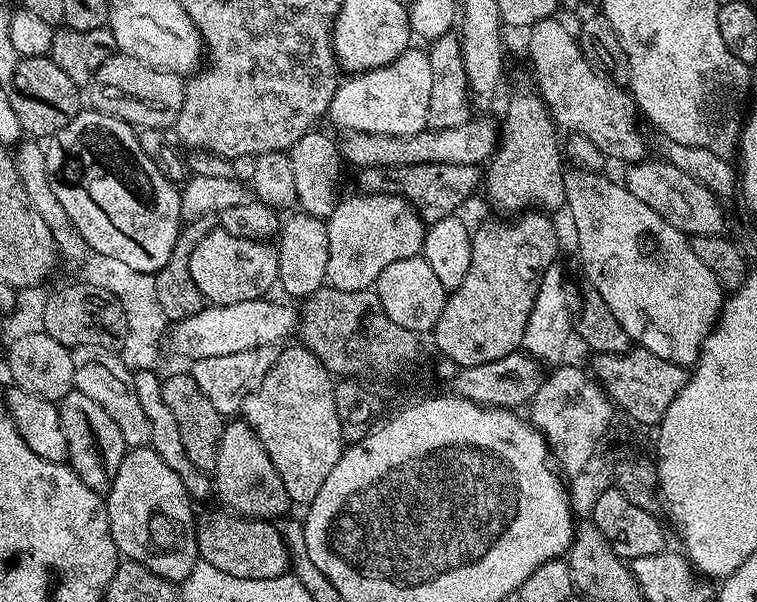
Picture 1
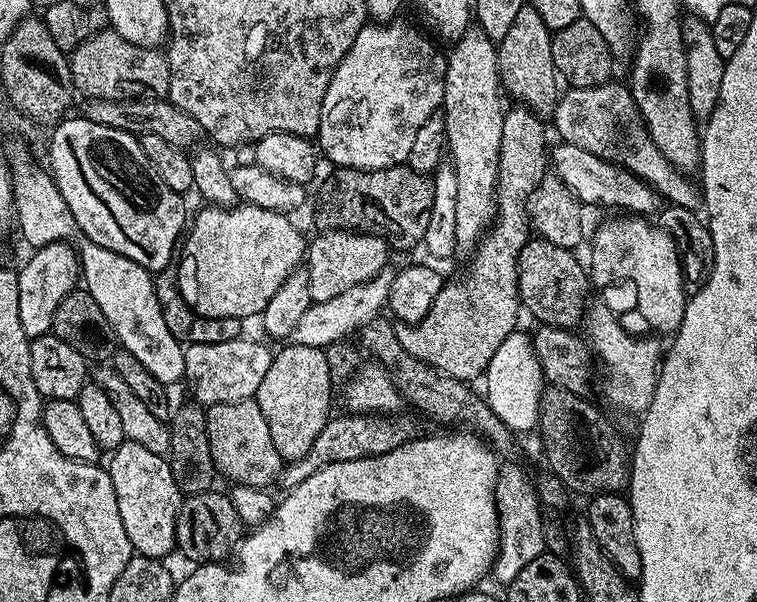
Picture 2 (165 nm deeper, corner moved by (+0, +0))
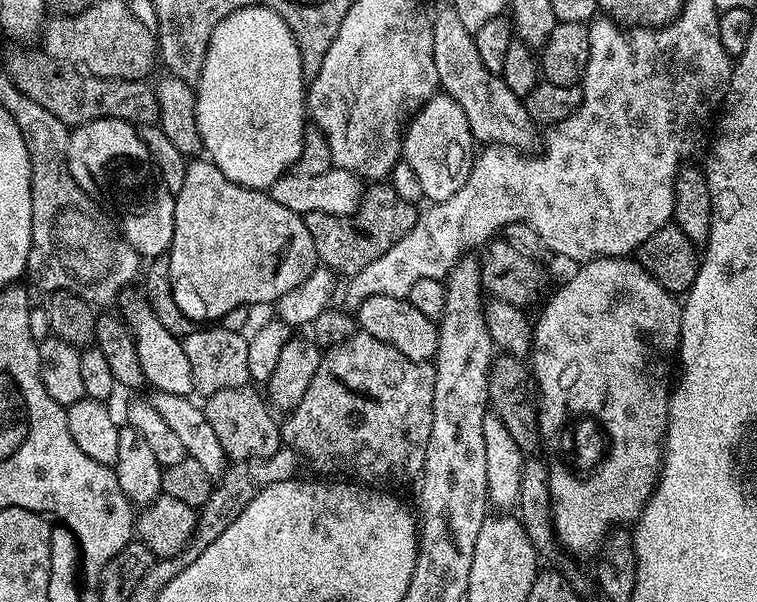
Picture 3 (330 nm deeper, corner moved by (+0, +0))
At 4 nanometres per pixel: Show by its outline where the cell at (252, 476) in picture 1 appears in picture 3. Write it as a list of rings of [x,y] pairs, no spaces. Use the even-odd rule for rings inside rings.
[[[252,386],[218,390],[203,401],[206,418],[214,434],[218,434],[218,442],[222,442],[222,450],[229,461],[270,458],[270,454],[282,447],[281,425],[275,420],[277,417],[267,399],[255,390]]]

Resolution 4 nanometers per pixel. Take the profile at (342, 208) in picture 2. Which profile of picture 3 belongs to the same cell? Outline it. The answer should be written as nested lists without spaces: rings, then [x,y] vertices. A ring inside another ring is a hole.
[[[376,182],[363,193],[355,213],[349,216],[331,216],[329,213],[306,213],[303,215],[306,230],[314,238],[317,261],[332,269],[333,273],[350,278],[362,266],[370,266],[377,258],[382,258],[394,242],[398,242],[414,226],[418,215],[417,205],[398,198],[391,183]]]

